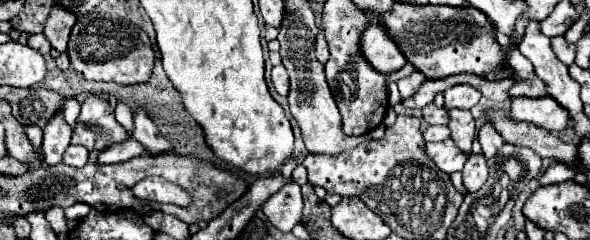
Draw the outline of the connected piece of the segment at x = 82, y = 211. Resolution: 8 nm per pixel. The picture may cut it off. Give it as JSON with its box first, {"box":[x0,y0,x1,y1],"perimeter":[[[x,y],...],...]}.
{"box":[66,203,94,219],"perimeter":[[[74,203],[72,207],[66,209],[66,217],[68,219],[84,219],[94,207],[90,207],[88,203]]]}

